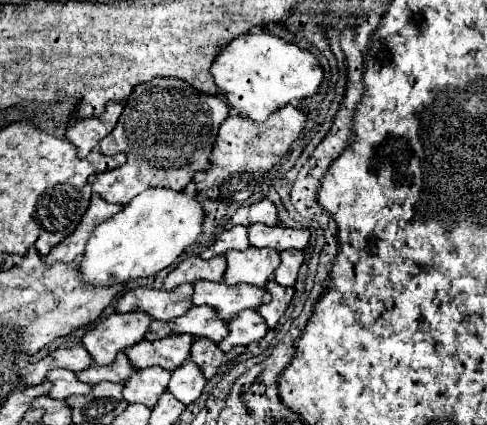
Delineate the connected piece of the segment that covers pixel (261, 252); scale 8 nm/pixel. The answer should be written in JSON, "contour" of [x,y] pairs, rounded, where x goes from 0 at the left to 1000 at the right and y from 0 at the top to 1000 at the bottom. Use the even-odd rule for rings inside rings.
{"contour":[[[511,584],[499,593],[470,593],[462,598],[466,607],[466,645],[462,645],[462,664],[466,668],[520,668],[520,673],[544,673],[569,626],[577,621],[577,598],[569,588],[552,588],[552,584]]]}

